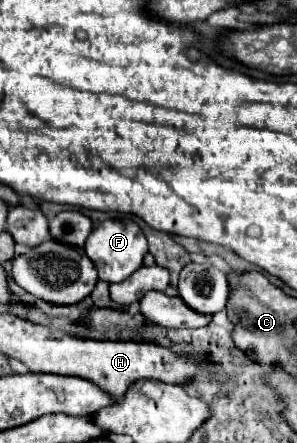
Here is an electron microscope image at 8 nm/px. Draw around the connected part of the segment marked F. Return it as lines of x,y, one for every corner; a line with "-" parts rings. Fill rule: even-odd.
110,219
92,231
92,237
88,237
84,251
96,265
98,277
102,281
120,283
126,277
130,277
136,269
142,267
142,259
148,253
148,243
146,243
144,233
132,219

